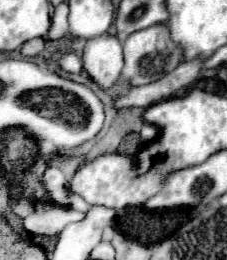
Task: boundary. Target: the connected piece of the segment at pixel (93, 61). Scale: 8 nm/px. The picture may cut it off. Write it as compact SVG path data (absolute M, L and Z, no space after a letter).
M97 36L83 48L83 68L99 88L111 88L123 70L121 42L115 36Z

